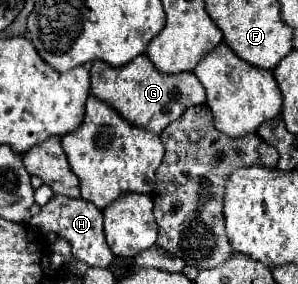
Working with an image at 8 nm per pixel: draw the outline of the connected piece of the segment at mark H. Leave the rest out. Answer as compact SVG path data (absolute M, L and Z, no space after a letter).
M54 195L38 215L30 219L30 225L40 233L58 233L72 245L72 255L90 267L108 267L112 261L112 251L108 251L108 243L104 239L104 227L102 227L102 211L84 199L72 199Z

